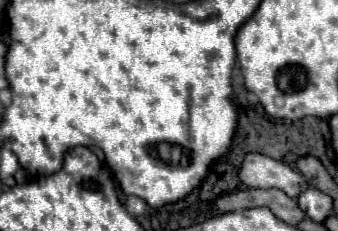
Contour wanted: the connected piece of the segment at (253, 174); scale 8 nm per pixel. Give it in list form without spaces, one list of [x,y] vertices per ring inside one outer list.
[[[248,153],[244,157],[240,169],[240,181],[246,187],[260,187],[260,189],[276,187],[294,199],[300,195],[300,191],[306,191],[310,187],[310,183],[300,171],[292,169],[288,163],[276,161],[260,153]]]

